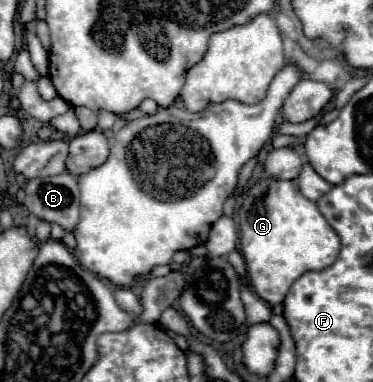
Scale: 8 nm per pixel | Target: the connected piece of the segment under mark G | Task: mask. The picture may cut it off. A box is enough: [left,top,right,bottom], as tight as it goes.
[239,179,341,305]

